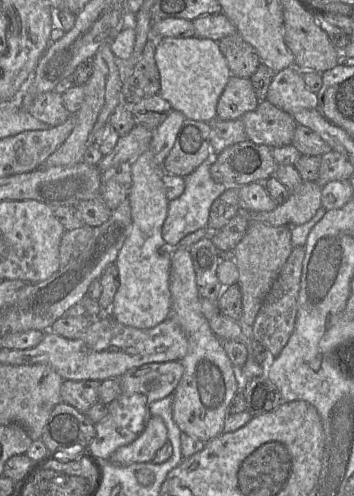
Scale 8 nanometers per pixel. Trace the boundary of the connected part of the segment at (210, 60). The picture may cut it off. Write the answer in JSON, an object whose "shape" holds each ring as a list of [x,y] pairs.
{"shape":[[[158,38],[155,63],[160,76],[158,95],[166,100],[172,110],[181,112],[186,119],[210,122],[216,118],[216,107],[229,78],[232,76],[218,43],[206,38]]]}

